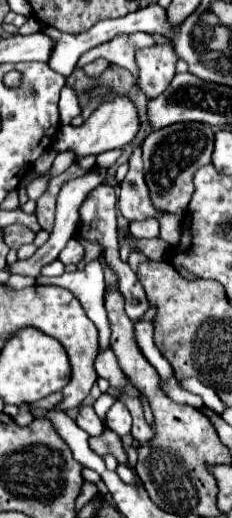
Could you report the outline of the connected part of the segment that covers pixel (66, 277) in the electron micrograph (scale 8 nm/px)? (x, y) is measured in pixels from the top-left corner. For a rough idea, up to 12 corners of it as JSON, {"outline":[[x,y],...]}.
{"outline":[[104,267],[36,277],[38,285],[72,291],[98,329],[98,353],[110,347],[104,309]]}

